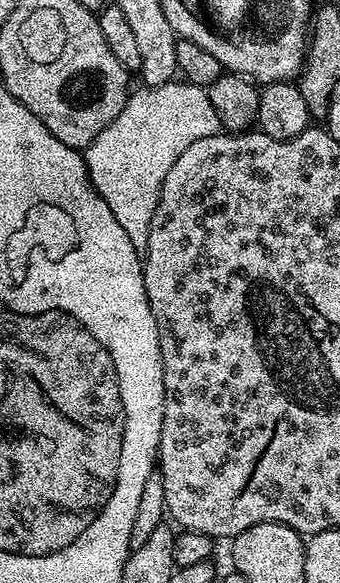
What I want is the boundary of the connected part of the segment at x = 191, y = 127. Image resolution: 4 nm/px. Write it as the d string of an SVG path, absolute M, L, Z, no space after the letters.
M172 79L166 85L154 86L152 93L155 93L152 97L142 97L132 92L121 115L85 150L91 186L109 203L109 211L113 211L117 223L121 223L140 255L147 252L153 211L157 211L159 192L165 175L169 175L169 167L177 163L177 155L189 143L197 143L197 139L205 139L221 129L217 111L213 111L204 86Z

